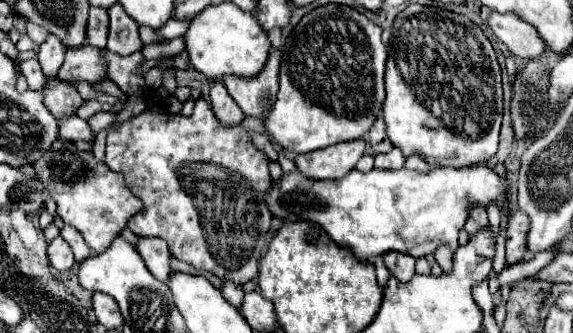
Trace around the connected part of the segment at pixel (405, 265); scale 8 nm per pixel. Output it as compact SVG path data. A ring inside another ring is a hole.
M387 253L387 255L383 255L383 261L385 261L387 269L391 271L391 275L395 275L403 283L411 281L411 277L415 275L415 259L409 255Z

